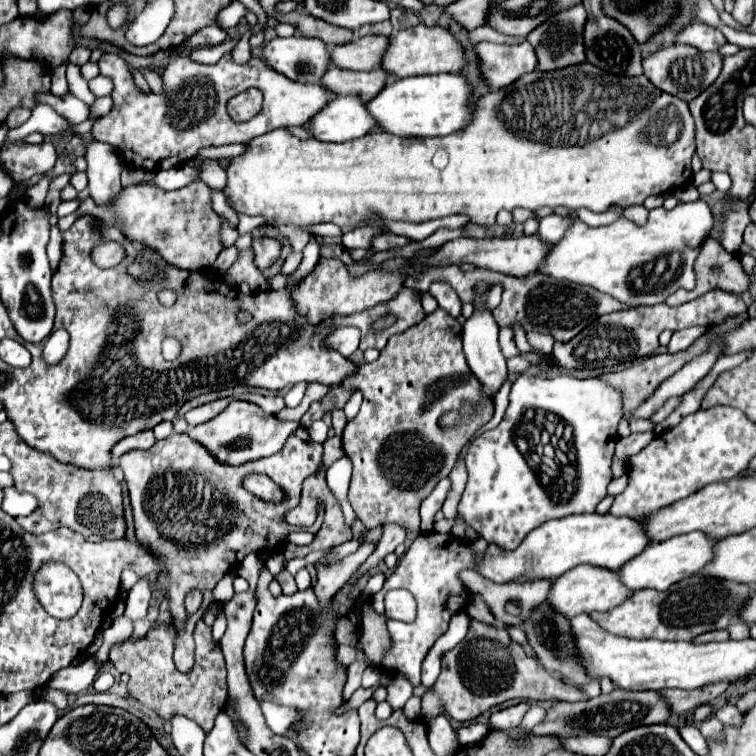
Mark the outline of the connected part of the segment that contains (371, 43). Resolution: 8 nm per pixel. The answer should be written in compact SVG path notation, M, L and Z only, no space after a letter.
M364 36L350 44L334 46L330 50L332 62L346 70L376 70L382 66L382 58L388 50L388 36Z

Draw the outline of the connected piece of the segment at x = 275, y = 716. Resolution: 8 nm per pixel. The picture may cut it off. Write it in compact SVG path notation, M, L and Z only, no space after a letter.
M262 702L260 706L262 706L262 714L266 718L268 728L276 734L286 734L288 726L292 726L292 722L296 722L300 718L300 714L294 708L278 706L272 702Z

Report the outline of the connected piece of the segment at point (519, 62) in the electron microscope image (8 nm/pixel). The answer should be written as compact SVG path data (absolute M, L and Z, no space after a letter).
M528 42L522 44L476 44L476 54L482 60L484 80L494 88L506 88L520 76L538 68L538 58Z

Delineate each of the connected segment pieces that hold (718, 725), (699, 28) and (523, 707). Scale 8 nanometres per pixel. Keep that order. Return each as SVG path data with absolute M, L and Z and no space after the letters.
M714 716L706 718L702 724L700 724L700 732L706 736L706 738L720 738L722 736L722 722L716 720Z
M692 24L678 36L678 42L692 44L694 48L708 52L708 50L718 50L720 46L724 46L726 38L722 36L722 32L718 32L706 24Z
M520 702L516 706L508 706L508 708L496 710L488 718L488 726L490 728L496 728L496 730L512 730L512 728L518 728L526 710L528 710L528 702Z

